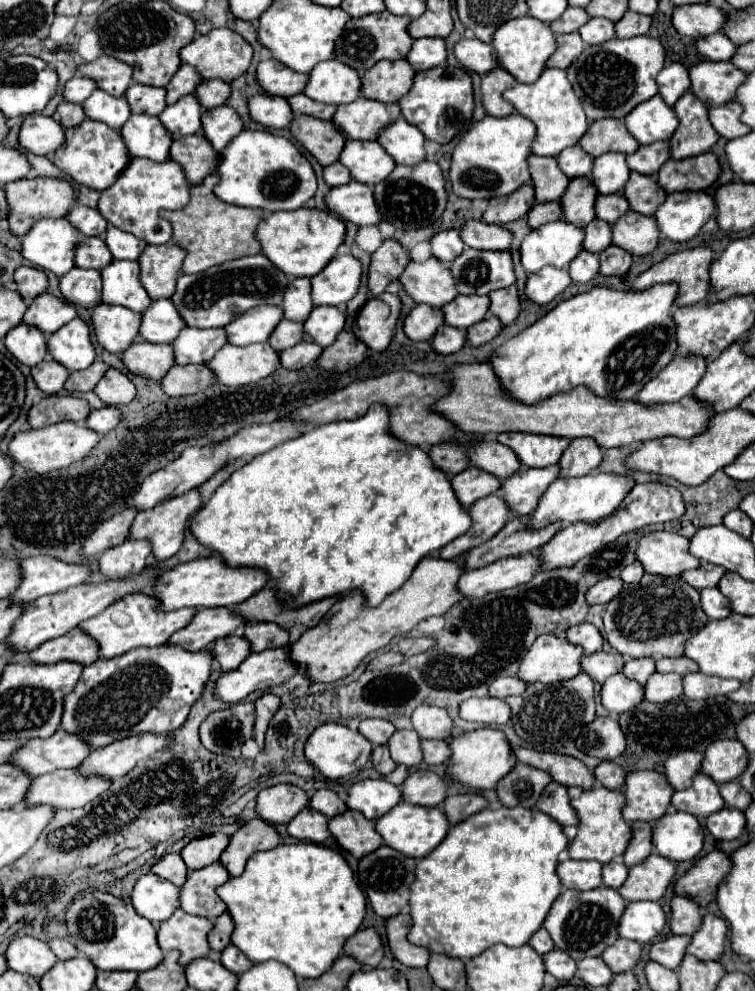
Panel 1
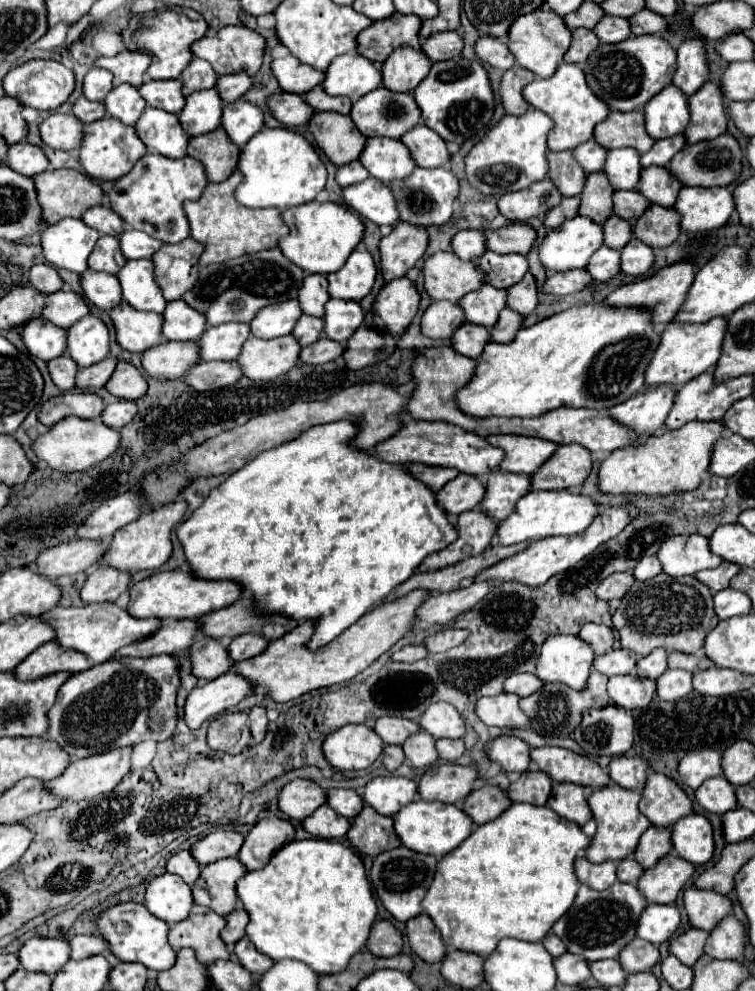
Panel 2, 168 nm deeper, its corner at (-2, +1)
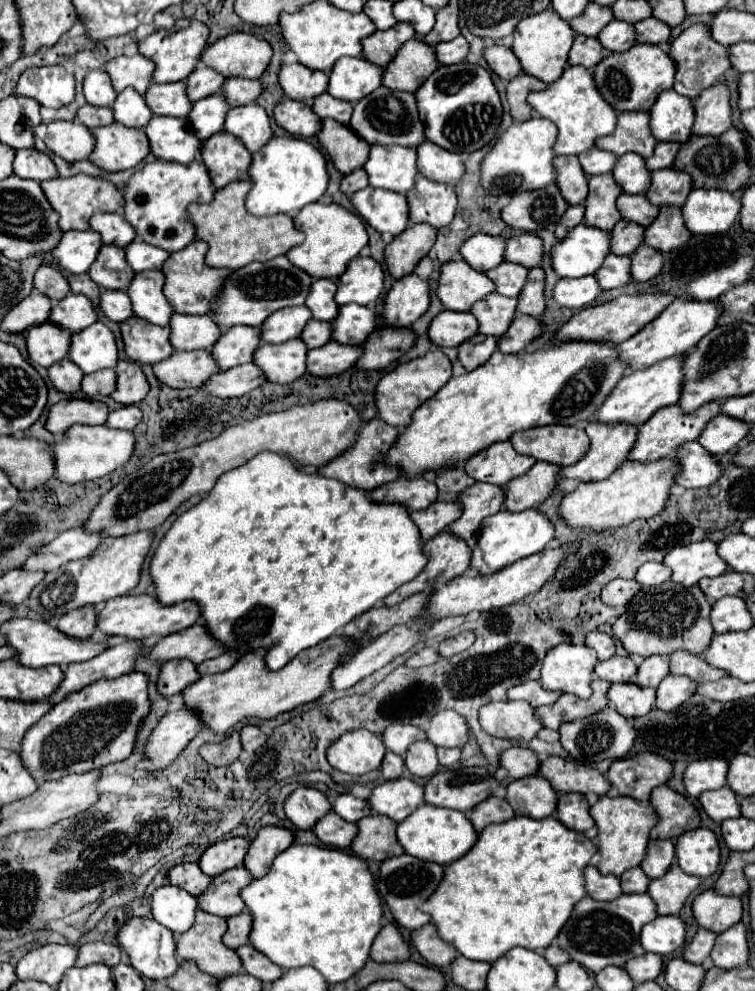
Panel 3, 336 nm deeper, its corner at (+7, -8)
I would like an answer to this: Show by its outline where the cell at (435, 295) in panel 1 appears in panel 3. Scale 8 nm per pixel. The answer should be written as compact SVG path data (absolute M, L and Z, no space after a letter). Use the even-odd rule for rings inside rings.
M463 260L445 262L439 270L437 298L445 310L469 312L473 302L485 298L491 292L493 282L485 274L469 268L469 264Z

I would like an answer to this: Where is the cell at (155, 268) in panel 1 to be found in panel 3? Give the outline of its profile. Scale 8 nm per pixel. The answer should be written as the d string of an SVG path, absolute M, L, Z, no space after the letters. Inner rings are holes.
M195 240L189 246L185 246L183 250L171 254L169 260L165 260L165 264L161 268L161 272L165 274L163 294L169 300L169 304L173 306L173 310L179 314L207 314L209 296L213 296L213 292L217 292L217 284L221 284L221 280L225 280L225 276L229 274L229 270L225 270L225 268L209 268L205 264L205 252L207 252L207 244L201 240Z

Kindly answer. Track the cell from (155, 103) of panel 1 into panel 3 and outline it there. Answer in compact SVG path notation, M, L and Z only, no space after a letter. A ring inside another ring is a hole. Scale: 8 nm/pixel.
M185 82L151 84L145 92L145 102L155 116L185 118L191 110L191 102L185 94Z

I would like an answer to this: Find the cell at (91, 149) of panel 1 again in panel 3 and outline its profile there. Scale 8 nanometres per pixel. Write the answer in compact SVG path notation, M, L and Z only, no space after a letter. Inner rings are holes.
M113 122L93 128L91 134L95 138L95 148L87 160L105 172L129 170L149 154L149 140L139 128L125 128Z

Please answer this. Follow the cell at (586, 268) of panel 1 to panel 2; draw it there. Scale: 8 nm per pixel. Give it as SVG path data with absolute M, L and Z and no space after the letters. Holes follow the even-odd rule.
M600 247L586 267L596 281L608 281L620 273L620 251L610 247Z

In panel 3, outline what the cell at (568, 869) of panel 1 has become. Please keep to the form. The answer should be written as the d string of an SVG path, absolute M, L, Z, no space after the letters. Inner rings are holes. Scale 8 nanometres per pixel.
M595 866L585 868L585 890L587 896L591 896L593 900L615 900L617 896L623 894L619 878L613 874L603 876L597 872Z

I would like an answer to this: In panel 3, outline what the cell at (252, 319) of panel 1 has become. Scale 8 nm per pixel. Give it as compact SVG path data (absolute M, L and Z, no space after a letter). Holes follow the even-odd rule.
M297 306L297 308L281 308L279 312L273 312L265 324L259 326L261 340L267 344L281 344L293 338L299 338L301 328L309 320L309 308Z

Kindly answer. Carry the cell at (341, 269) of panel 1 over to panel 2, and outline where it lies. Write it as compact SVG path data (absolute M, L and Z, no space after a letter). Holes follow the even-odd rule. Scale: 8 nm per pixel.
M352 251L346 265L340 271L328 275L330 297L346 301L362 301L374 287L378 269L374 257L368 251Z

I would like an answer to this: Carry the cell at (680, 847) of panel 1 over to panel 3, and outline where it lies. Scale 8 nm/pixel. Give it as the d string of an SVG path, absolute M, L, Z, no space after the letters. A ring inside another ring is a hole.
M697 828L675 840L675 858L683 872L707 878L715 874L719 864L717 836L709 828Z

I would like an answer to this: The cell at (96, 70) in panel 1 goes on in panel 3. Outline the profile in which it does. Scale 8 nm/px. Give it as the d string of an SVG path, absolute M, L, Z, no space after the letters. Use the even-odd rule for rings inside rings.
M141 54L117 56L105 64L105 72L111 76L111 84L117 92L131 86L139 94L143 94L151 84L153 62L145 60Z

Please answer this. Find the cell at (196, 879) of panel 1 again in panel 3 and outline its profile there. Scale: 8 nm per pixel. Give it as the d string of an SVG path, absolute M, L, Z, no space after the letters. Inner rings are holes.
M243 866L225 870L223 874L213 876L207 890L197 896L199 908L221 918L237 916L245 908L243 900L239 898L239 890L247 886L251 880L253 878Z

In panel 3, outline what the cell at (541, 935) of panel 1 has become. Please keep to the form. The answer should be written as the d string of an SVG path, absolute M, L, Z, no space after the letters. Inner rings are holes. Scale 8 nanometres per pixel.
M557 944L547 946L545 952L543 952L543 956L545 956L545 960L547 960L553 968L557 968L557 966L561 966L561 964L565 964L565 962L569 960L569 956L565 956L565 952L561 952L561 948L557 948Z

